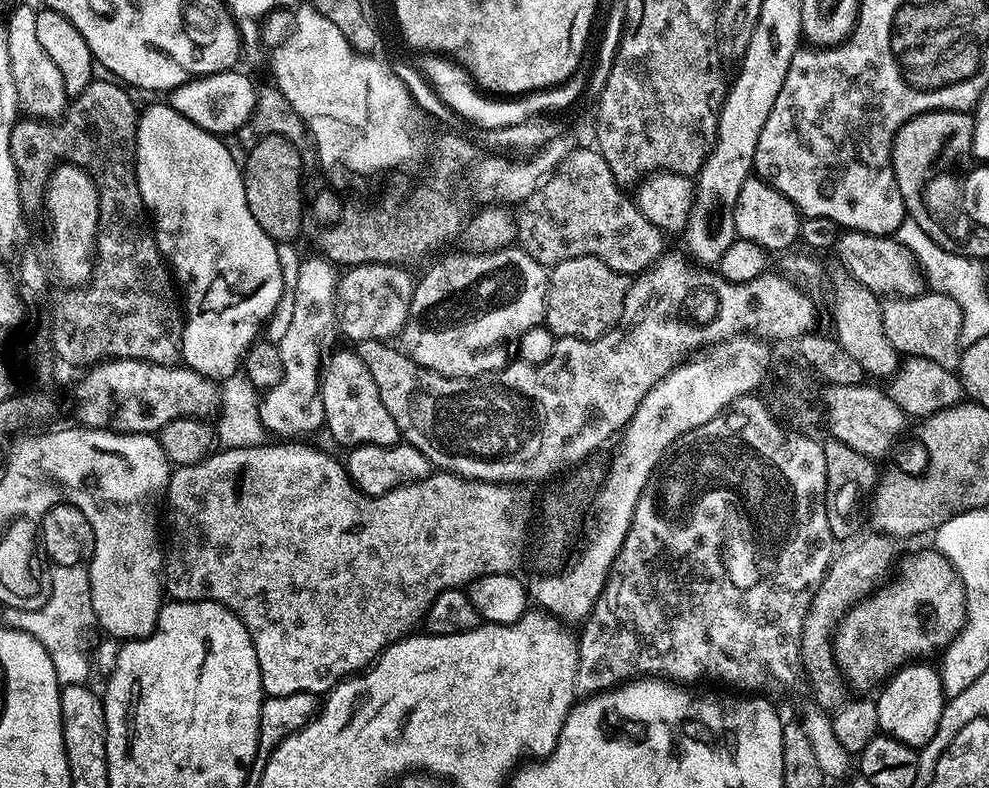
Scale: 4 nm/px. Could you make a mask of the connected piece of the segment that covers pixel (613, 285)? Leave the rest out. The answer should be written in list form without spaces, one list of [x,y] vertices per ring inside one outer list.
[[[593,256],[570,258],[555,265],[548,278],[548,301],[544,307],[544,324],[553,336],[573,336],[583,340],[598,338],[618,321],[628,293],[629,277],[614,271],[606,262]]]

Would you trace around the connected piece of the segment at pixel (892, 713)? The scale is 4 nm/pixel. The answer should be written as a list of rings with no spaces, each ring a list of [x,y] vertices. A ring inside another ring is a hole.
[[[918,662],[900,668],[879,689],[880,696],[875,697],[880,732],[917,750],[926,747],[930,738],[934,738],[946,703],[939,671],[935,667],[927,668],[926,665]]]

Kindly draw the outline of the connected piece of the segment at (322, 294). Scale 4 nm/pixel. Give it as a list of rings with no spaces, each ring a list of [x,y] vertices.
[[[320,254],[301,259],[298,270],[298,286],[295,291],[294,314],[290,326],[278,339],[282,354],[282,382],[267,389],[260,402],[261,420],[271,432],[278,432],[284,438],[294,438],[296,434],[312,432],[323,427],[325,410],[320,397],[322,356],[320,347],[324,335],[337,323],[336,285],[338,268]]]

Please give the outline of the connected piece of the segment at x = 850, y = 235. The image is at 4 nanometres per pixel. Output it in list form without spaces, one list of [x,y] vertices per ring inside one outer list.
[[[846,230],[835,246],[839,263],[851,273],[856,281],[879,296],[899,299],[919,296],[925,291],[926,281],[915,256],[892,236],[870,235],[868,232]]]

